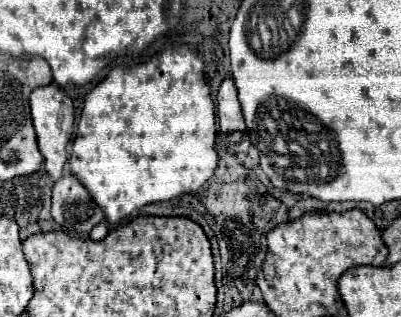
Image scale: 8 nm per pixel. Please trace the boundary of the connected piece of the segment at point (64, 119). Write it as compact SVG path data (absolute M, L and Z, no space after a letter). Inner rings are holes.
M41 86L41 88L35 88L31 92L31 118L33 118L33 126L35 126L35 132L37 132L37 142L39 142L39 152L43 154L45 158L45 170L49 174L49 178L53 182L57 182L61 176L63 176L63 168L65 168L65 162L67 162L67 144L69 144L69 138L73 136L73 122L75 122L75 108L73 108L73 102L71 98L59 88L59 86Z

